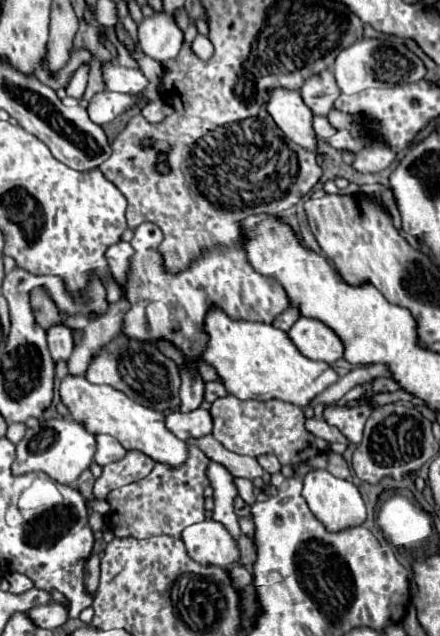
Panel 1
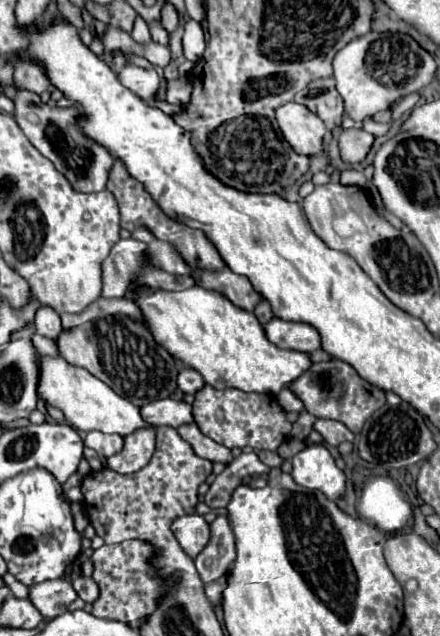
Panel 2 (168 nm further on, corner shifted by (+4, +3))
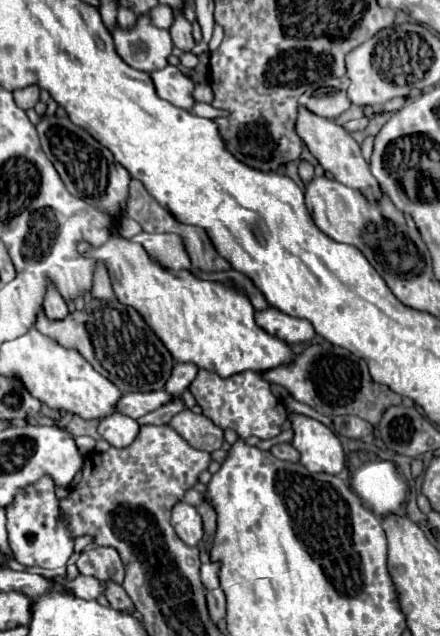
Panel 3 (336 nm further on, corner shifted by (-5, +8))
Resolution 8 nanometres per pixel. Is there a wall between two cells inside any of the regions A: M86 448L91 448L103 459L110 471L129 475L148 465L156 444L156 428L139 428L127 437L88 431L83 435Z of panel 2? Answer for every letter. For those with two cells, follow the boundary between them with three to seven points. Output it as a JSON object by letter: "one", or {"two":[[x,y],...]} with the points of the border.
{"A":{"two":[[124,438],[122,447],[117,452],[103,459]]}}

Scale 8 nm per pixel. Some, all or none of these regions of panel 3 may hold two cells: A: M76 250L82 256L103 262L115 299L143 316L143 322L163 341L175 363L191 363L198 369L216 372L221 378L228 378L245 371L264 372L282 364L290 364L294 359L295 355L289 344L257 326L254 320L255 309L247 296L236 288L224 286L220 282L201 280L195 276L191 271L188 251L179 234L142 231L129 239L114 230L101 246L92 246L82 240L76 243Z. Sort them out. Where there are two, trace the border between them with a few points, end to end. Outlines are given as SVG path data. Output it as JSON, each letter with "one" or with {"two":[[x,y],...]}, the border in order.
{"A":{"two":[[131,240],[139,243],[154,260],[166,267],[175,270],[182,268],[190,269]]}}

